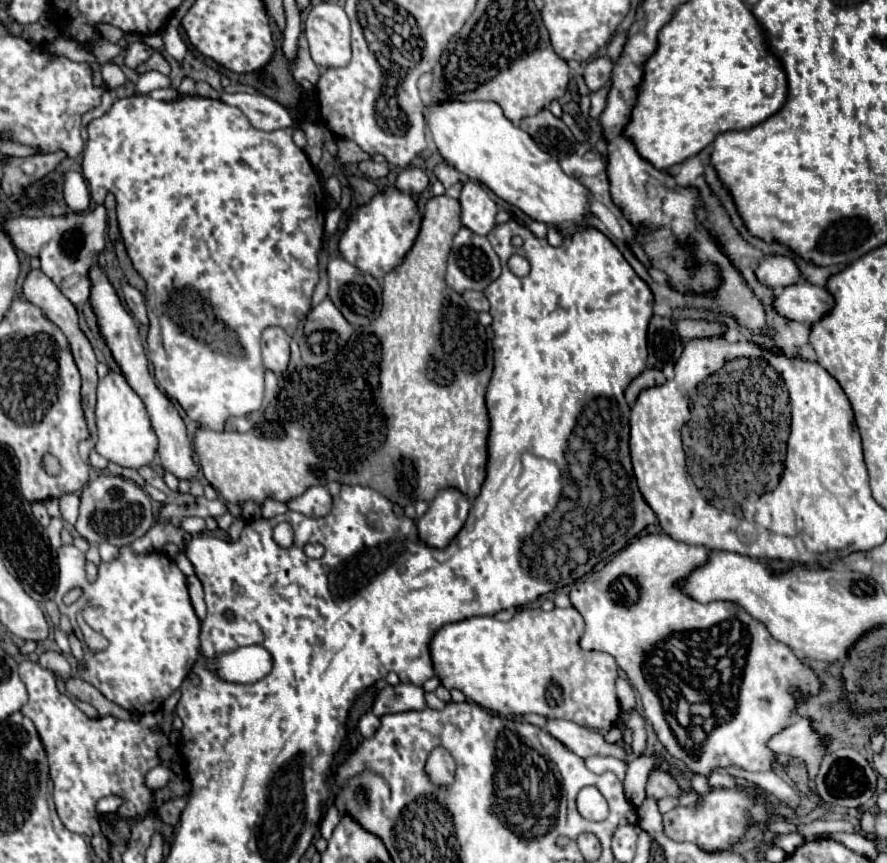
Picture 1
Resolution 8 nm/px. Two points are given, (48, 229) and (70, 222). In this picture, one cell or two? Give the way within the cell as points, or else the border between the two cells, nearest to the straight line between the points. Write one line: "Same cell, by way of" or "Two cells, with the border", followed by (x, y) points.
Same cell, by way of (59, 223)

